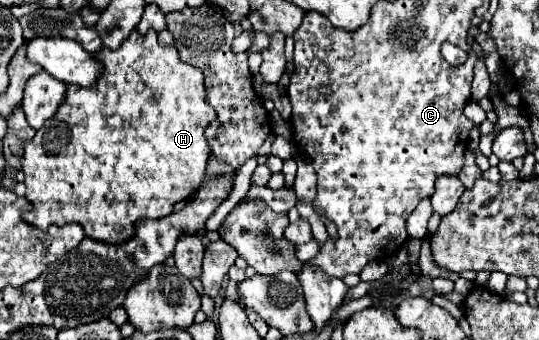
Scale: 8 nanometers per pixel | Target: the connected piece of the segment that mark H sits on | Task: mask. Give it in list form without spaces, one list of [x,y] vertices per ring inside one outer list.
[[[134,29],[130,33],[130,37],[124,39],[124,43],[116,51],[112,51],[108,47],[102,47],[94,55],[102,65],[102,73],[100,73],[98,81],[92,87],[68,87],[64,103],[58,107],[56,115],[50,117],[36,131],[34,139],[28,141],[26,147],[24,147],[22,171],[26,175],[26,179],[24,179],[24,183],[26,183],[26,199],[32,203],[32,213],[24,215],[24,219],[28,223],[32,223],[34,227],[40,227],[42,231],[48,231],[50,225],[62,227],[66,223],[80,223],[84,227],[84,231],[86,231],[86,237],[90,237],[90,239],[104,241],[104,243],[124,243],[134,233],[134,223],[136,221],[170,215],[174,203],[188,199],[188,195],[196,187],[202,185],[204,171],[206,171],[206,161],[208,161],[208,155],[210,155],[210,147],[208,147],[208,143],[204,139],[204,129],[214,119],[214,109],[206,103],[202,71],[198,67],[182,63],[180,57],[178,57],[176,47],[160,45],[156,31],[148,31],[146,35],[140,35],[138,29]]]

